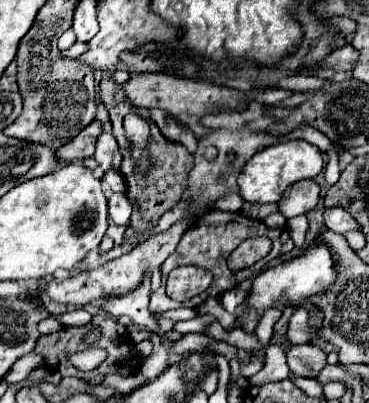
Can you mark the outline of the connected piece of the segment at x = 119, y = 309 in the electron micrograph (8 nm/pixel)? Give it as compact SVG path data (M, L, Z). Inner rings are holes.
M146 276L146 280L142 282L142 288L138 288L138 292L130 292L130 296L118 296L118 298L108 298L102 306L104 312L112 314L112 316L130 316L134 322L150 328L152 332L156 332L158 336L164 336L156 322L152 320L152 314L148 312L148 302L150 302L150 276Z

